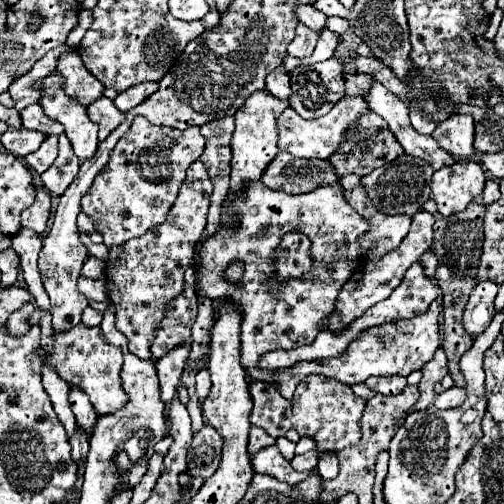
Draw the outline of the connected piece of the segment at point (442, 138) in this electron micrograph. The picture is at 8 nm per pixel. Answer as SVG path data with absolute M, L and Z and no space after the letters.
M452 115L434 129L432 137L454 159L474 157L474 121L468 115Z

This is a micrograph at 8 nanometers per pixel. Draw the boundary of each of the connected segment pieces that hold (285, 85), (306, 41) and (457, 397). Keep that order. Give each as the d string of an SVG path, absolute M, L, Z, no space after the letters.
M278 65L266 77L266 89L278 99L288 99L288 95L290 95L290 75L284 71L284 65Z
M298 25L296 27L296 37L294 37L294 41L288 45L288 55L292 55L292 57L298 57L298 59L302 59L302 57L310 57L312 55L312 51L314 51L314 45L316 45L316 41L318 41L318 33L314 33L312 29L308 29L306 25Z
M450 387L448 391L444 391L444 393L440 393L436 397L434 405L438 409L454 409L454 407L460 407L464 403L464 399L466 399L466 389L462 389L462 387Z

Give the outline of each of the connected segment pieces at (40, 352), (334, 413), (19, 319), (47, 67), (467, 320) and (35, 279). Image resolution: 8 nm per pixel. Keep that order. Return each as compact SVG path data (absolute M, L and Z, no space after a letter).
M80 323L70 331L54 333L52 339L54 343L50 353L46 353L46 349L40 345L36 349L36 355L42 359L44 365L54 367L56 373L70 387L78 387L80 391L84 391L90 397L90 403L94 405L98 415L110 415L128 403L128 395L122 389L122 381L120 381L122 351L120 347L114 347L104 339L100 327L84 327Z
M310 375L300 381L292 397L292 427L300 437L310 437L316 441L318 451L342 451L344 447L360 439L360 413L364 411L364 399L356 397L352 389L344 383L324 379L320 375Z
M28 303L28 305L24 305L22 309L14 311L14 313L10 315L10 319L6 321L8 335L12 335L12 337L20 337L20 335L24 335L24 333L30 329L28 319L30 319L32 313L34 313L34 305L32 305L32 303Z
M62 45L58 49L48 51L40 61L34 63L34 67L26 75L22 75L22 77L18 77L18 79L12 81L12 85L10 85L8 91L10 91L10 95L14 99L14 107L18 111L22 111L24 107L32 105L32 103L40 103L40 97L42 97L40 95L42 93L40 85L42 85L44 77L48 77L54 71L56 59L60 57L60 51L68 51L68 49L72 49L72 47Z
M482 281L474 287L466 309L464 309L464 331L472 337L478 337L492 321L492 315L496 313L494 309L494 297L498 293L496 283Z
M20 229L18 235L12 237L12 249L20 255L20 265L22 265L22 273L24 273L24 281L28 285L28 293L34 297L36 305L44 311L48 311L50 307L50 299L44 291L36 261L38 261L38 253L42 247L42 239L28 231L28 229Z

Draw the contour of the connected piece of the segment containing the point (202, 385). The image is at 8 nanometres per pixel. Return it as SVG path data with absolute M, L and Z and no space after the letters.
M202 369L196 375L196 395L200 401L208 397L208 387L210 387L210 375L208 375L208 369Z

